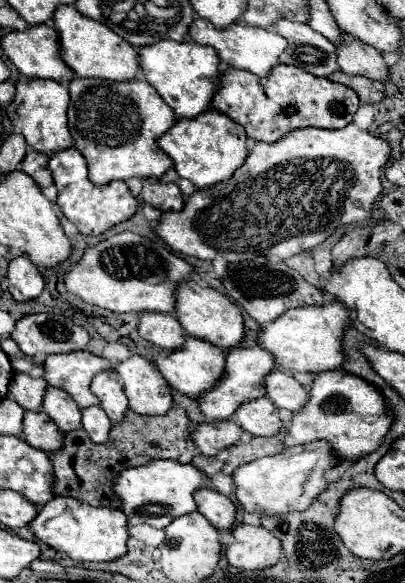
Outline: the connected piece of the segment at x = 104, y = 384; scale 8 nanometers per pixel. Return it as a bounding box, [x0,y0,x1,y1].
[90,369,128,423]

